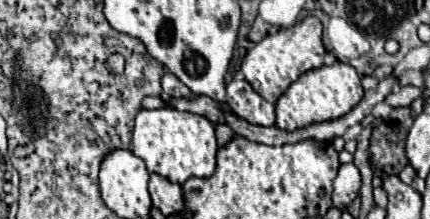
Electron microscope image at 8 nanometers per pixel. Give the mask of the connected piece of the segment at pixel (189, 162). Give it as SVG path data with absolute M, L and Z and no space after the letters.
M142 109L136 115L132 153L146 161L150 173L158 173L172 183L182 185L190 177L210 177L216 167L216 151L214 125L206 117L176 109Z

